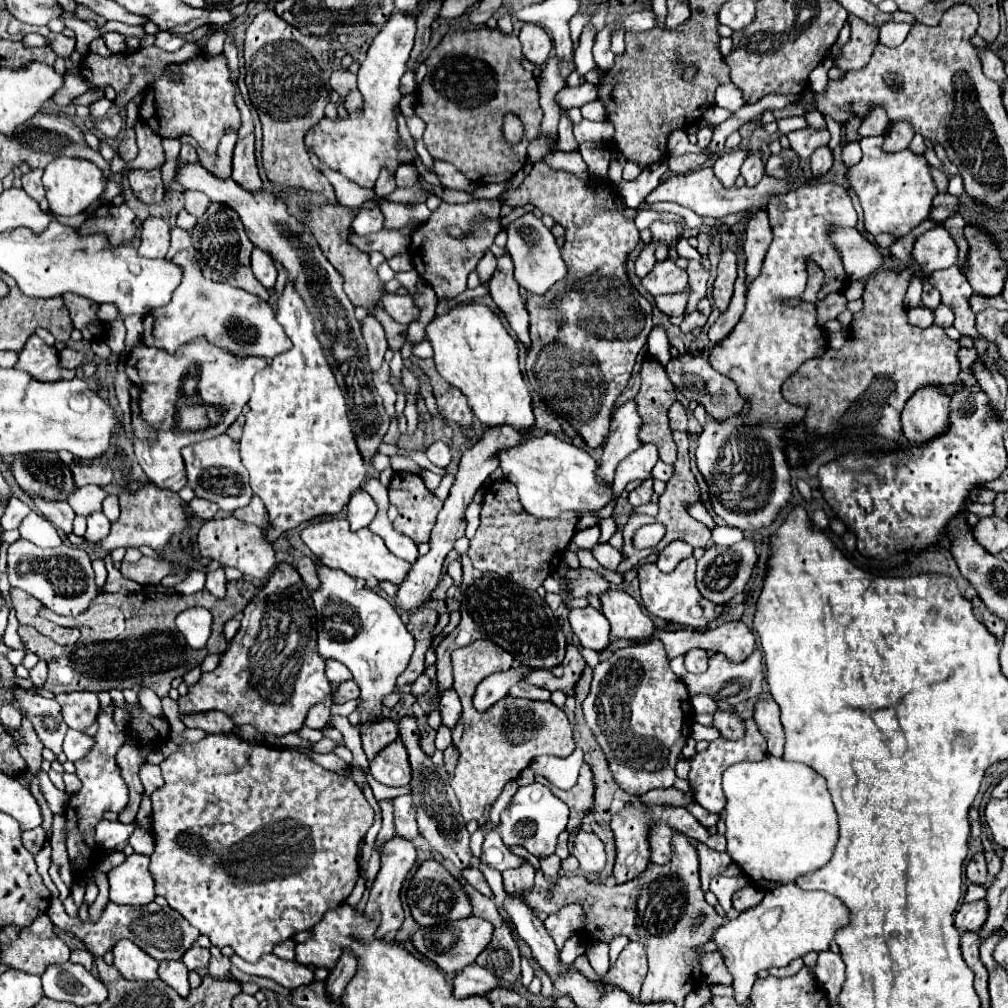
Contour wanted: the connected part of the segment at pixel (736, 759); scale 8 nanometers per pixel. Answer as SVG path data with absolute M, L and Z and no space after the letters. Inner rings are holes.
M750 717L744 721L746 725L746 735L738 741L732 741L732 739L724 739L722 735L718 739L714 739L706 751L698 753L692 763L690 763L690 775L688 775L688 781L690 781L690 787L694 789L694 799L706 809L706 811L712 811L712 813L722 813L724 811L724 791L722 791L722 773L734 765L734 763L740 763L740 761L762 761L768 751L766 751L766 739L764 735L758 731L756 727L756 721Z

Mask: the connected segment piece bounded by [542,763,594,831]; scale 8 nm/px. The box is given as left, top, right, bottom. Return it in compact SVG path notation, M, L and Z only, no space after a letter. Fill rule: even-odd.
M584 763L580 769L580 777L578 783L570 789L570 791L562 791L556 789L548 779L542 781L544 785L550 787L550 791L554 791L554 795L558 799L562 799L568 807L570 807L570 821L568 821L568 831L572 829L580 829L582 819L590 813L592 805L594 805L594 781L592 781L592 771L590 767Z

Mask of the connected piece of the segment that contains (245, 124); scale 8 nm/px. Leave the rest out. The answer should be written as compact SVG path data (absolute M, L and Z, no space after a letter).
M236 95L236 103L238 103L238 109L242 113L242 127L238 131L238 141L244 139L244 135L250 135L254 131L254 123L252 123L252 117L250 117L250 109L246 107L246 103L242 101L240 95Z

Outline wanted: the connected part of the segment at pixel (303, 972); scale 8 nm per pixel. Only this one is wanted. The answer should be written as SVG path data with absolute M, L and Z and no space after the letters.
M274 953L262 955L256 963L248 963L244 959L240 959L238 955L232 957L232 963L248 973L248 975L258 975L258 977L268 977L272 981L276 981L278 985L286 987L286 989L296 989L296 987L304 987L306 983L314 981L314 971L308 969L306 965L300 965L296 961L286 961L276 957Z

